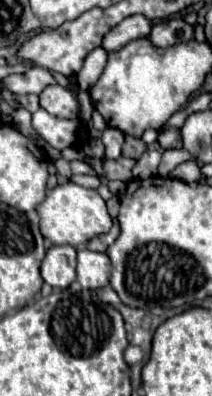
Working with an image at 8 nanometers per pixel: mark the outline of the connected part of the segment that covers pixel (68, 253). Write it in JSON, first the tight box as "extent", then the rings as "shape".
{"extent":[40,244,76,288],"shape":[[[68,244],[48,248],[40,270],[44,282],[52,288],[68,288],[76,280],[76,250]]]}

